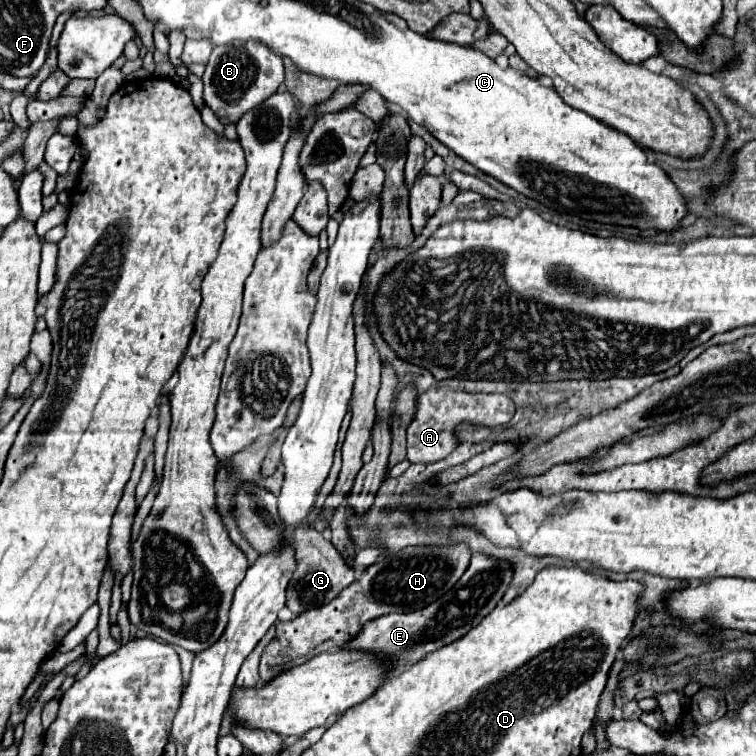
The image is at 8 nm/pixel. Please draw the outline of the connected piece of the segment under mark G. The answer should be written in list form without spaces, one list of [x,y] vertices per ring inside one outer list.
[[[301,525],[297,533],[293,533],[293,543],[295,543],[295,557],[297,557],[297,569],[291,577],[291,583],[287,587],[287,607],[301,615],[301,611],[325,605],[333,601],[345,587],[349,587],[355,579],[353,567],[345,563],[341,553],[333,547],[333,543],[323,537],[319,531],[313,527]]]

